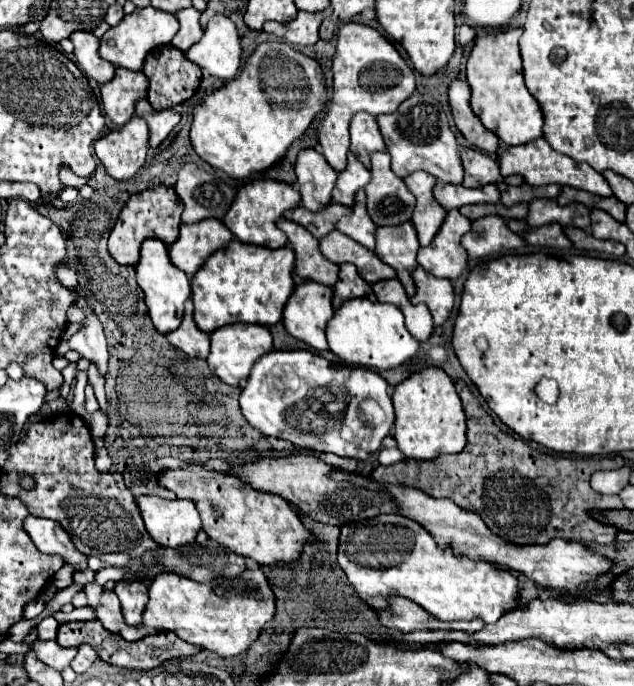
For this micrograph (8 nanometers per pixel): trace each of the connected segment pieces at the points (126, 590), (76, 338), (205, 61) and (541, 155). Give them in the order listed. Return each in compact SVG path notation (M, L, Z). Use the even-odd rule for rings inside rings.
M117 581L115 593L121 601L127 625L141 625L141 613L147 605L147 587L141 581Z
M89 307L85 311L89 313L89 319L83 321L83 329L79 333L75 333L67 342L61 340L56 353L59 356L64 356L67 351L77 351L77 353L81 353L81 357L85 357L89 363L93 363L101 375L105 375L107 363L109 363L105 333L103 333L103 327L101 327L97 315L91 313Z
M225 15L213 17L201 41L193 45L185 55L213 77L233 79L241 65L241 45L235 23Z
M537 139L537 141L531 141L531 143L525 143L525 145L517 145L517 147L509 147L501 161L501 173L503 177L509 177L509 175L521 175L529 185L549 185L549 183L559 183L559 185L569 185L569 187L575 187L575 189L583 189L583 191L589 191L593 195L601 195L601 197L611 197L613 191L609 187L609 183L605 181L605 177L597 171L593 171L589 165L585 163L577 163L573 161L571 157L567 155L561 155L557 153L545 139Z

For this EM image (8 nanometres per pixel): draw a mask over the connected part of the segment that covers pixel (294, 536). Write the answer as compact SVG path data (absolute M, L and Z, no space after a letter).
M183 463L179 469L163 469L157 475L157 481L177 497L191 499L195 503L203 531L209 539L229 547L237 555L255 559L259 565L295 561L299 559L303 545L313 541L313 535L303 529L297 511L283 497L261 493L229 473L209 471L199 463Z

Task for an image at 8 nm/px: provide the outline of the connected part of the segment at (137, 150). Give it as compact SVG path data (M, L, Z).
M133 117L121 129L107 133L95 143L95 153L105 171L117 179L131 179L145 163L149 149L149 129L141 117Z

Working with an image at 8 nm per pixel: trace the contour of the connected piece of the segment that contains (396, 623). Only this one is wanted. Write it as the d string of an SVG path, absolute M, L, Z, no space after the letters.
M403 597L389 599L389 605L391 609L387 609L385 613L379 613L379 621L381 625L391 627L391 629L401 629L403 633L409 633L415 629L451 629L451 631L461 629L461 631L473 633L483 625L483 621L477 621L477 619L459 621L459 623L437 621L429 617L419 605L411 605L411 601L405 601Z

